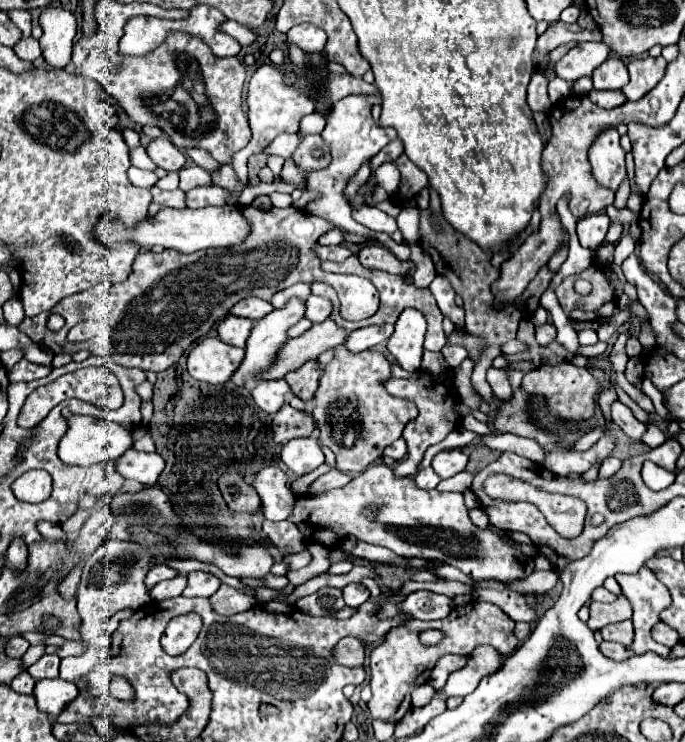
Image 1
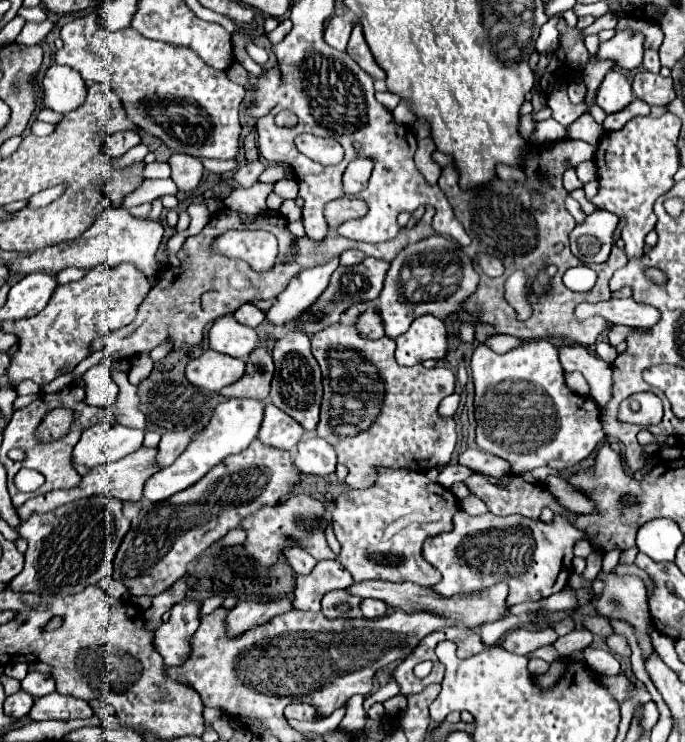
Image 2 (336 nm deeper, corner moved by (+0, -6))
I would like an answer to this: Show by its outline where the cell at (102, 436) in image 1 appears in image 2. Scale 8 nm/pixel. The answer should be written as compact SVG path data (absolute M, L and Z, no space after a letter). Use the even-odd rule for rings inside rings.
M102 421L86 429L74 447L72 459L76 465L98 467L118 461L142 447L144 431Z

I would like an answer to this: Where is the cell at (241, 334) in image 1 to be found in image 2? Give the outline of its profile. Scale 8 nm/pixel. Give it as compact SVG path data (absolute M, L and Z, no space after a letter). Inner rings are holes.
M232 315L216 319L208 333L208 339L210 339L210 349L240 359L248 357L258 345L256 331L252 327L240 325Z

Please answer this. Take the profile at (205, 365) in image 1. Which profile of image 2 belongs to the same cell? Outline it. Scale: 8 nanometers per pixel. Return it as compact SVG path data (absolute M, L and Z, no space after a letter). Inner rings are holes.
M204 351L198 359L192 359L186 367L186 377L196 387L206 391L220 391L226 385L236 383L246 371L244 359L232 359L218 351Z

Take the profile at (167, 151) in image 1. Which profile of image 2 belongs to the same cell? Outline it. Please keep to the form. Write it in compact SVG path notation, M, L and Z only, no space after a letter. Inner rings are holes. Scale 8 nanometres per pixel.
M174 153L174 155L170 155L168 163L172 167L172 181L178 185L178 191L196 189L196 185L202 179L202 173L204 173L200 159L192 157L192 155Z

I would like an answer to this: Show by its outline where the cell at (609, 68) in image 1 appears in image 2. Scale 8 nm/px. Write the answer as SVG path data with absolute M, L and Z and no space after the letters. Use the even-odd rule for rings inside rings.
M608 71L598 89L596 105L600 105L606 113L616 113L624 109L632 99L634 95L630 89L630 81L618 71Z

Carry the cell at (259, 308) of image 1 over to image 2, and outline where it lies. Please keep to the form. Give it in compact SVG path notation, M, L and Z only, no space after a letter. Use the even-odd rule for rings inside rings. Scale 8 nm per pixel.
M244 303L236 313L234 313L234 319L242 325L248 325L248 327L256 327L264 321L264 313L252 305L252 303Z

